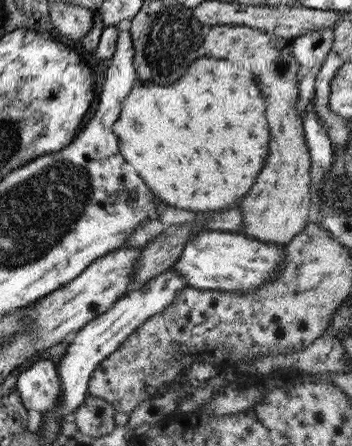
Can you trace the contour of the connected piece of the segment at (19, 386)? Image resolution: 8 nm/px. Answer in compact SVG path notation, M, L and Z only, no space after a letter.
M47 359L33 361L17 375L16 392L27 410L45 413L59 401L56 363Z

